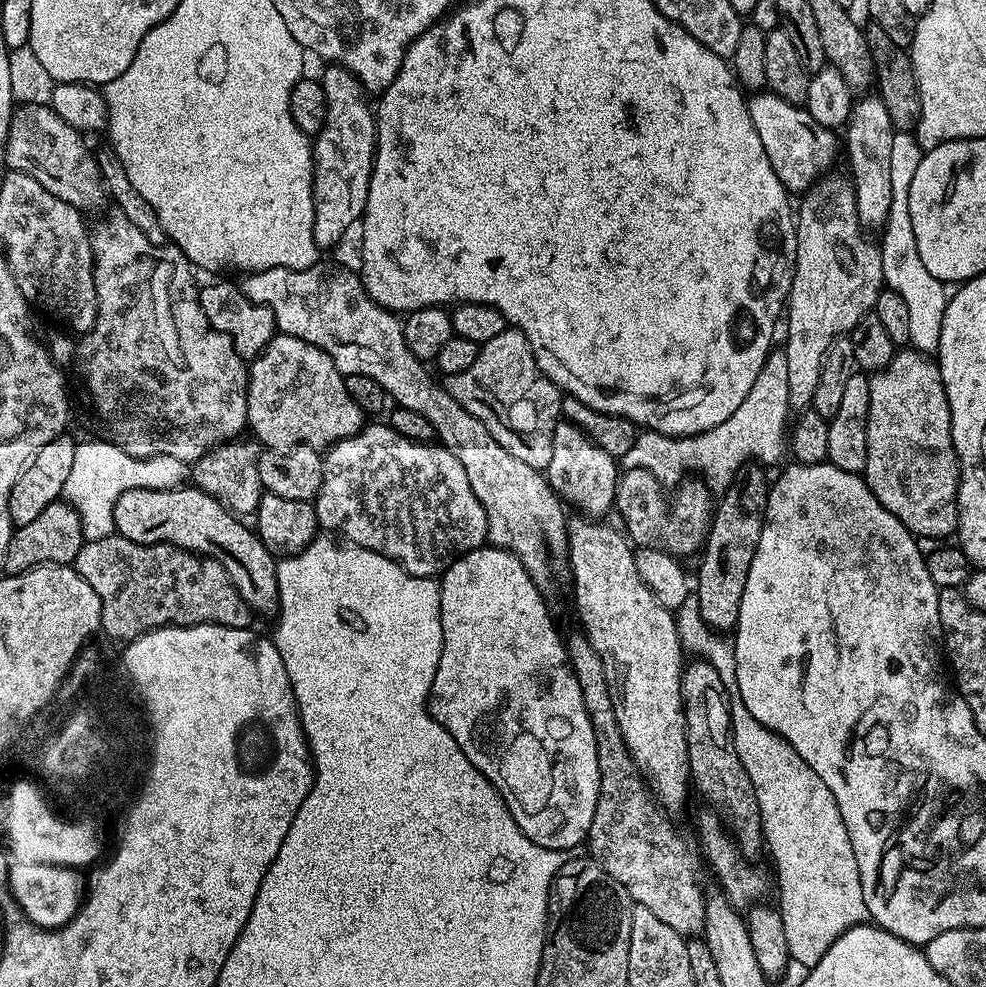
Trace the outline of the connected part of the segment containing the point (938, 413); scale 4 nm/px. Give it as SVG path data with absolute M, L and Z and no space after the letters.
M900 350L882 371L875 373L869 379L868 385L870 386L870 410L868 411L868 425L866 426L866 466L862 473L865 482L868 483L868 489L874 494L874 498L878 498L878 502L882 502L882 506L886 506L886 510L890 510L890 514L894 514L894 518L898 518L898 522L902 522L902 526L906 526L906 530L912 532L913 536L917 538L929 536L930 539L936 540L939 536L950 535L951 532L953 535L957 531L956 523L958 522L956 499L960 485L960 459L954 450L954 438L950 426L950 406L946 398L939 363L931 355L923 352Z

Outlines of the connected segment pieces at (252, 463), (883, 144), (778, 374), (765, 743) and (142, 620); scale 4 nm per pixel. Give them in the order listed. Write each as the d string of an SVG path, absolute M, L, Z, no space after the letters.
M237 438L212 449L191 465L190 478L195 487L210 494L227 512L241 518L255 515L263 496L261 475L258 471L257 458L262 446L254 438Z
M872 94L853 103L851 118L844 128L844 148L848 150L850 179L855 190L856 209L860 224L872 232L883 229L889 217L891 203L891 147L895 128L890 122L885 103L879 95Z
M773 350L764 359L754 386L750 386L750 394L746 394L742 406L738 406L738 410L734 410L734 414L730 414L726 422L699 432L696 436L667 436L647 430L641 431L634 446L630 446L630 450L626 450L622 457L623 467L645 468L665 486L679 485L685 478L695 474L707 481L713 489L723 490L732 483L745 463L744 452L780 452L783 448L785 451L786 429L790 424L789 394L786 358L783 351Z
M689 598L681 608L675 609L676 629L680 635L680 647L685 653L696 658L703 658L718 670L718 678L722 678L724 691L728 693L730 711L732 713L732 745L738 750L738 758L742 758L742 766L746 766L746 774L750 774L750 782L754 782L754 794L758 798L760 822L764 826L764 844L766 852L772 855L772 864L776 867L776 884L780 887L780 904L778 911L782 918L782 926L786 930L786 946L788 955L793 961L801 964L804 970L813 968L838 942L846 930L856 928L869 919L866 902L862 898L862 882L858 878L858 862L854 862L854 846L850 846L850 834L846 834L846 822L842 822L842 810L838 810L838 802L834 802L834 794L826 790L826 782L806 766L802 758L798 758L798 750L790 746L778 734L774 734L742 702L738 696L736 681L736 649L727 635L721 634L702 618L695 599Z
M119 534L84 543L74 565L77 574L90 584L101 603L100 628L112 642L131 642L156 628L189 628L195 624L217 624L227 628L252 628L254 613L230 582L230 574L217 560L188 552L176 544L139 544Z

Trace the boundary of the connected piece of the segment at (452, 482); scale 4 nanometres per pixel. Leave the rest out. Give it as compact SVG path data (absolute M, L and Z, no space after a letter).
M372 422L354 433L354 435L347 436L345 440L340 440L337 444L331 445L323 453L323 458L324 473L322 474L322 486L314 501L316 523L321 529L327 530L329 533L341 532L348 539L345 541L349 545L365 548L366 550L374 550L378 554L382 554L394 561L398 566L405 568L411 576L427 576L429 578L439 577L444 569L449 564L455 562L459 556L464 556L467 552L473 552L476 548L485 547L488 540L486 510L482 510L482 502L478 502L478 498L474 498L474 490L466 479L466 469L462 467L462 462L458 462L458 458L454 458L452 451L444 447L443 444L411 440L398 430L394 430L392 425L387 422Z

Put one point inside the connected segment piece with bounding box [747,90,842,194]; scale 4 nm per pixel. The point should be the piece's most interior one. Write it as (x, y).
(801, 150)

